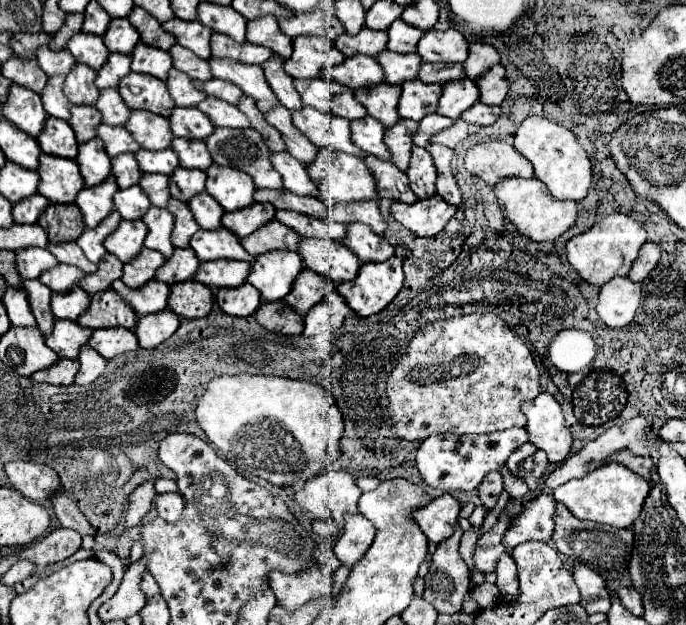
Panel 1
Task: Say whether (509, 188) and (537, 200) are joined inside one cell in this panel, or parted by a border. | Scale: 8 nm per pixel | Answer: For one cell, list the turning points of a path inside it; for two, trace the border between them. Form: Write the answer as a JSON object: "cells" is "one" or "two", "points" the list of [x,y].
{"cells":"one","points":[[522,197]]}

